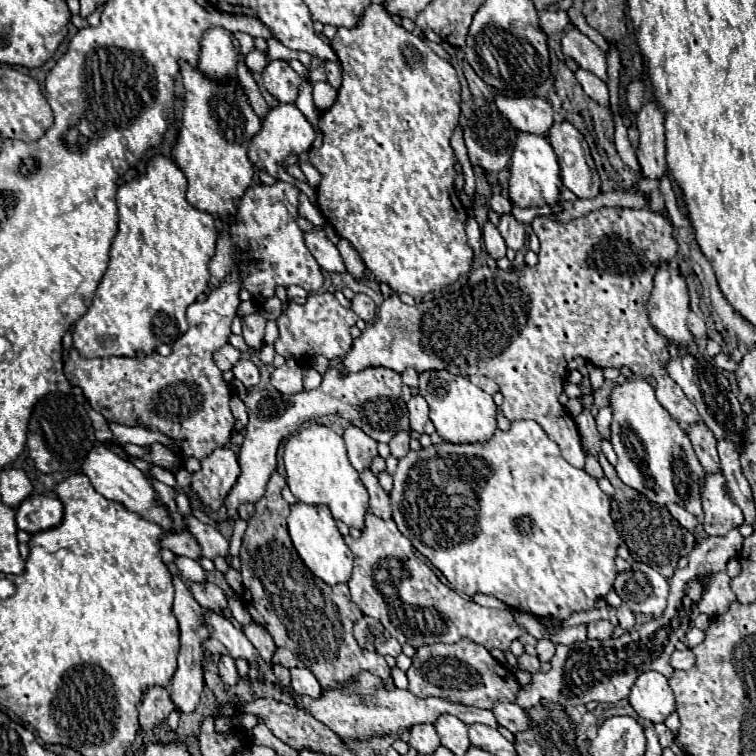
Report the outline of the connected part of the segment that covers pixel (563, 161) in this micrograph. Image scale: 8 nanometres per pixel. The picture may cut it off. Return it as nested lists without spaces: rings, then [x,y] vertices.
[[[560,122],[550,128],[548,140],[558,156],[562,184],[578,198],[597,196],[601,192],[601,181],[590,153],[582,147],[582,134],[570,122]]]

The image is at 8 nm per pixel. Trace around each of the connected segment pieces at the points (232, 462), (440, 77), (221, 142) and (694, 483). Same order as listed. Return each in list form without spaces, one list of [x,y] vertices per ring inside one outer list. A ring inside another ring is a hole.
[[[216,448],[202,460],[202,468],[192,474],[190,488],[210,512],[216,512],[236,484],[238,474],[240,466],[236,454],[226,448]]]
[[[370,4],[358,26],[354,26],[354,28],[340,26],[336,36],[330,40],[330,46],[334,48],[334,52],[342,64],[344,80],[342,80],[342,88],[340,88],[340,94],[338,94],[334,106],[328,108],[326,112],[322,112],[322,116],[320,116],[324,144],[320,148],[310,150],[310,164],[322,174],[322,182],[316,190],[318,208],[320,208],[322,216],[334,226],[338,236],[348,238],[352,242],[352,246],[362,256],[366,268],[370,268],[374,272],[378,282],[388,284],[398,294],[408,292],[415,299],[423,298],[428,293],[441,292],[470,270],[472,258],[474,258],[472,250],[466,244],[466,232],[464,232],[468,213],[464,204],[460,202],[456,190],[454,190],[454,176],[456,176],[454,164],[458,160],[456,160],[456,154],[450,146],[450,138],[452,138],[452,132],[454,132],[454,128],[458,124],[458,116],[460,116],[460,80],[458,80],[458,74],[456,74],[454,66],[448,60],[440,58],[430,46],[426,46],[420,40],[420,36],[416,36],[416,34],[404,30],[400,24],[396,24],[380,4]]]
[[[180,62],[180,74],[184,78],[184,88],[186,88],[184,118],[182,118],[182,128],[180,128],[176,146],[172,150],[172,158],[178,164],[178,168],[184,172],[184,176],[188,178],[186,200],[194,208],[210,212],[220,220],[226,220],[236,214],[238,202],[240,202],[242,194],[246,192],[246,188],[250,186],[250,180],[254,174],[254,164],[250,162],[248,146],[260,130],[260,118],[254,114],[254,110],[248,102],[248,96],[238,82],[216,84],[216,82],[208,80],[206,76],[202,76],[198,70],[194,70],[186,62]]]
[[[644,378],[624,382],[614,388],[610,406],[614,408],[610,442],[618,456],[616,472],[620,480],[660,506],[678,504],[700,518],[700,496],[706,472],[692,450],[686,430],[660,406],[652,386]]]

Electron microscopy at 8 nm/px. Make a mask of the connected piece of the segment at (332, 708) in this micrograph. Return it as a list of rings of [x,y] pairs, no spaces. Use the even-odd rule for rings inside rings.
[[[360,672],[358,680],[352,682],[352,684],[344,684],[342,690],[322,692],[322,696],[318,700],[312,700],[308,696],[300,696],[294,690],[290,690],[290,696],[294,698],[294,702],[302,710],[312,714],[316,720],[320,720],[328,728],[332,728],[342,740],[350,740],[350,738],[366,740],[372,734],[390,734],[390,732],[410,728],[414,724],[434,724],[438,720],[438,716],[442,716],[442,714],[452,714],[458,720],[462,720],[464,724],[486,724],[490,728],[500,726],[498,720],[494,718],[492,710],[454,704],[454,702],[448,702],[444,698],[422,700],[422,698],[414,696],[412,692],[398,690],[398,688],[386,690],[384,682],[376,676],[372,676],[370,672]]]

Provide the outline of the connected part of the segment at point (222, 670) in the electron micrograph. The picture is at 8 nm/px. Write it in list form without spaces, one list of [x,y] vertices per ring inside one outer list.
[[[222,656],[220,658],[220,662],[218,662],[218,676],[220,676],[224,686],[234,686],[240,680],[238,670],[234,666],[234,658],[230,658],[230,656]]]

